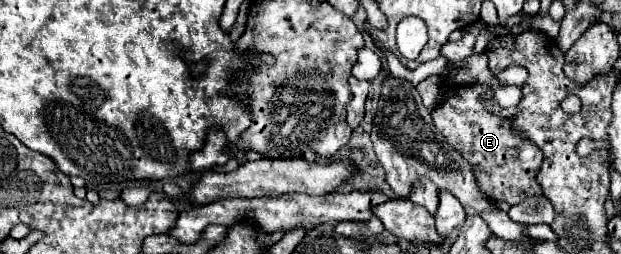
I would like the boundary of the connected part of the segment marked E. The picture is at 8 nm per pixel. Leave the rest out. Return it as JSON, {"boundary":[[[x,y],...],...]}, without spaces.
{"boundary":[[[447,84],[443,86],[443,90],[447,90],[447,96],[431,112],[433,124],[445,136],[445,140],[449,140],[449,144],[453,144],[453,148],[457,148],[457,152],[461,152],[465,160],[469,160],[481,192],[491,200],[505,201],[510,205],[518,204],[525,198],[543,196],[536,180],[537,168],[541,166],[541,150],[529,144],[525,136],[513,136],[513,132],[509,132],[509,118],[487,110],[483,96],[493,98],[493,90],[485,84]]]}

